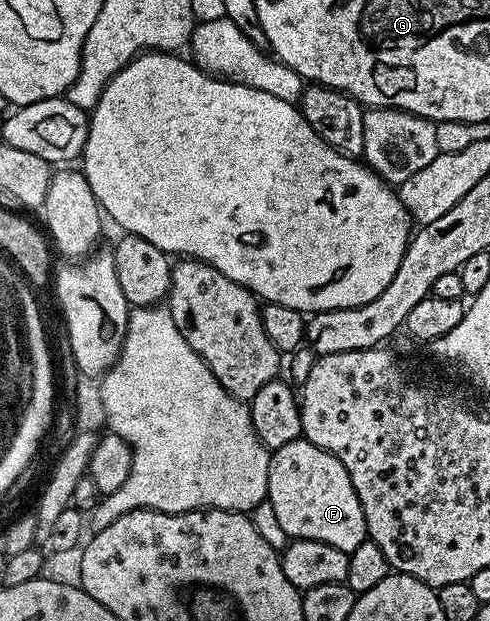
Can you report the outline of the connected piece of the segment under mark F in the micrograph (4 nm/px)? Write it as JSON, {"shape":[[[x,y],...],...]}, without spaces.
{"shape":[[[300,437],[271,451],[266,502],[271,503],[271,515],[276,525],[287,534],[288,540],[321,541],[325,545],[333,545],[333,549],[350,553],[368,538],[365,513],[361,513],[361,501],[357,501],[357,493],[353,489],[353,481],[349,481],[349,473],[345,473],[345,465],[341,465],[331,451],[313,445],[308,439]]]}

